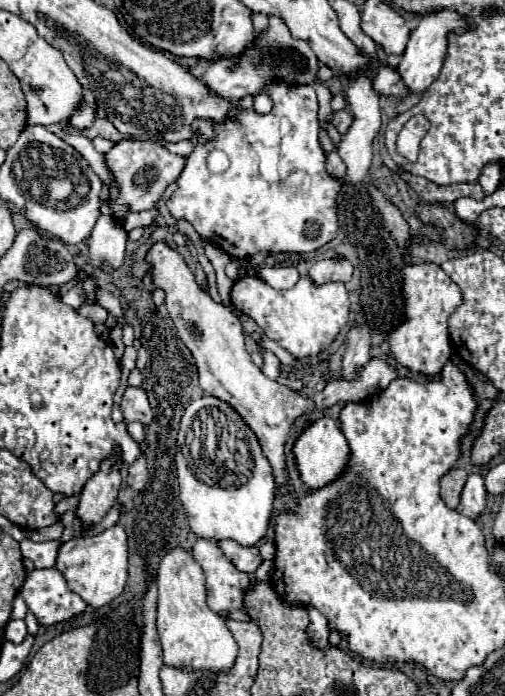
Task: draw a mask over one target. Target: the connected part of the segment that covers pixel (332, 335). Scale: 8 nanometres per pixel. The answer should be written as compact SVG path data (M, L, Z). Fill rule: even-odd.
M255 276L239 278L231 290L231 304L295 358L317 356L327 350L347 324L351 310L349 294L343 284L313 286L305 276L301 276L291 290L275 290Z

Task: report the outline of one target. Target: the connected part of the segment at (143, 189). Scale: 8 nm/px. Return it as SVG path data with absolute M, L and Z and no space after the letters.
M121 140L107 154L107 166L113 172L113 178L119 186L119 196L111 204L115 218L125 218L129 212L151 210L163 196L165 188L177 180L177 176L185 168L185 156L169 152L159 142L143 142L143 140Z

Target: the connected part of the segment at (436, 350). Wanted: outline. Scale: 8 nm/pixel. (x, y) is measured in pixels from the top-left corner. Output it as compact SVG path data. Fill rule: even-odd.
M433 262L407 266L401 270L401 274L405 280L405 322L389 334L393 358L411 372L419 372L423 376L437 376L451 356L447 318L461 304L461 290L441 270L441 266Z

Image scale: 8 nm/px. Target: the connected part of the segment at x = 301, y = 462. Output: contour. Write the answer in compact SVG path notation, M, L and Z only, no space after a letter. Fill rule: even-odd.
M321 418L317 422L313 422L295 442L293 446L293 454L297 458L297 466L299 466L299 474L301 480L311 488L323 488L325 484L331 484L333 480L337 480L337 476L341 476L341 472L345 472L347 464L349 464L349 444L339 428L339 424L333 418Z

